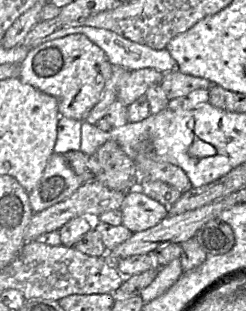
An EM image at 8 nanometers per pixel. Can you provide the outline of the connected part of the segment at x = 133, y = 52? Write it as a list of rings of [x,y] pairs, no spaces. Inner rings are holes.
[[[92,26],[62,27],[41,39],[40,44],[77,33],[84,34],[99,46],[114,66],[124,67],[128,71],[152,68],[164,74],[176,69],[176,61],[166,48],[152,49],[103,28]]]

